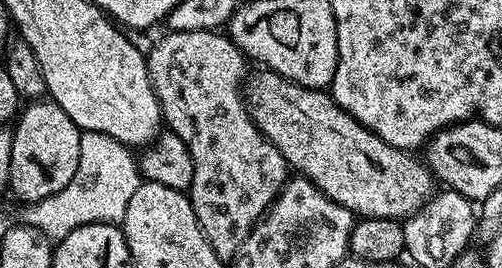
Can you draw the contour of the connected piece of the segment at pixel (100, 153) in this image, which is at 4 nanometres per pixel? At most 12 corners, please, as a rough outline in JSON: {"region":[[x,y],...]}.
{"region":[[83,132],[60,194],[21,223],[51,242],[85,224],[121,225],[143,182],[131,149]]}

